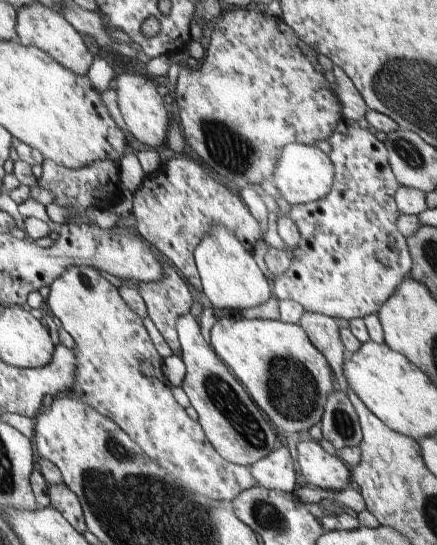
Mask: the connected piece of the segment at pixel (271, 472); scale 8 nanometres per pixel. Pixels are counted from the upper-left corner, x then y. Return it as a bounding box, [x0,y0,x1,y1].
[249,443,299,493]

